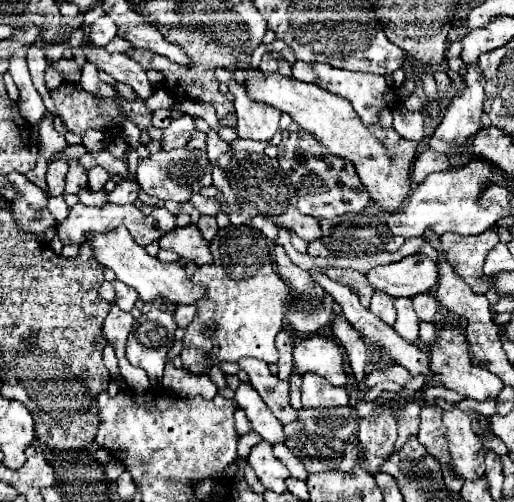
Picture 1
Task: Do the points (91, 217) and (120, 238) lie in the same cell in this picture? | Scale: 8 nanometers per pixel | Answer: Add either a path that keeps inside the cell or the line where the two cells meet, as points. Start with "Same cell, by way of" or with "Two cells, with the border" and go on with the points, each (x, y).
Two cells, with the border (89, 241), (91, 235), (108, 234), (108, 232), (112, 232), (116, 228), (126, 227), (130, 231), (132, 238), (140, 246), (145, 247)

